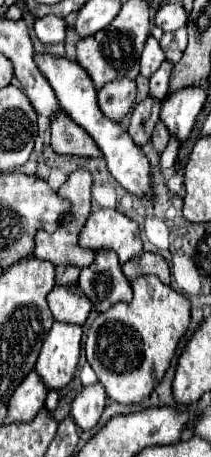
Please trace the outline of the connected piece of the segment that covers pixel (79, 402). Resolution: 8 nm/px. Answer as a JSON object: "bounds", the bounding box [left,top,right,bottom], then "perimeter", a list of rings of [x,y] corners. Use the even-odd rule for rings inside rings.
{"bounds":[71,382,107,432],"perimeter":[[[97,382],[95,386],[83,388],[81,394],[73,400],[71,416],[73,416],[75,424],[79,426],[79,430],[91,432],[95,428],[95,424],[99,422],[105,406],[107,406],[107,396],[105,396],[103,386]]]}

